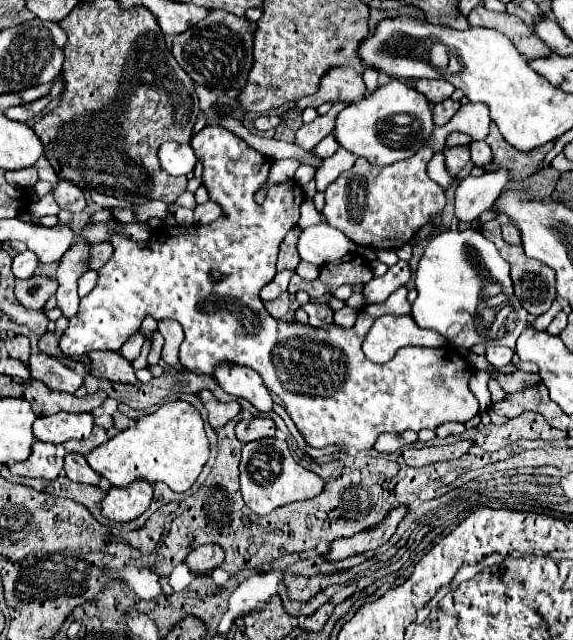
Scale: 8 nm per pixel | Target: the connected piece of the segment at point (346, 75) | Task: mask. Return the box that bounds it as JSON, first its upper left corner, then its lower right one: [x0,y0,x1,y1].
[295,67,365,109]

